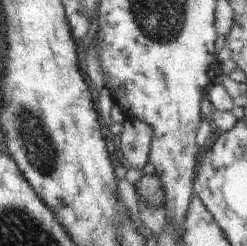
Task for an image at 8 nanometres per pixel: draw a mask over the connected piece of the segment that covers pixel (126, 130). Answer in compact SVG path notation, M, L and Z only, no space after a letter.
M126 119L120 135L120 148L131 167L142 170L149 162L153 128L138 119Z

